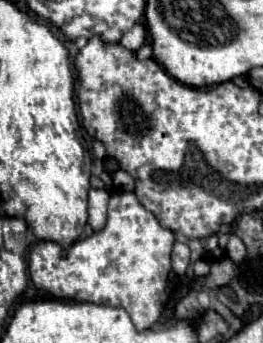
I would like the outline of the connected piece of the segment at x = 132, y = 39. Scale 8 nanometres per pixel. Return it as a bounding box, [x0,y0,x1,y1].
[120,23,148,51]

